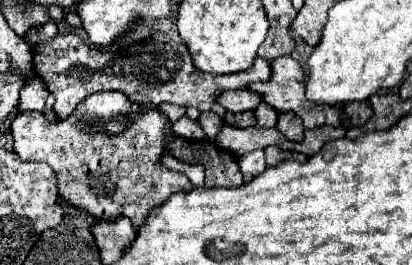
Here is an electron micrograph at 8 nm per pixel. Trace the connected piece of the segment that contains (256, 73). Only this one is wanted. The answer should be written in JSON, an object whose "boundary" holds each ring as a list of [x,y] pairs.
{"boundary":[[[57,34],[51,42],[41,44],[35,50],[33,70],[41,76],[47,90],[55,94],[54,111],[59,118],[67,118],[83,98],[101,90],[121,90],[137,104],[159,106],[161,102],[173,102],[185,108],[193,106],[209,112],[211,104],[217,100],[217,88],[221,94],[225,90],[247,88],[253,82],[267,82],[271,78],[271,62],[265,58],[255,58],[251,70],[219,78],[199,72],[191,62],[187,46],[173,42],[165,34],[155,34],[151,40],[119,50],[95,50],[77,34]]]}

